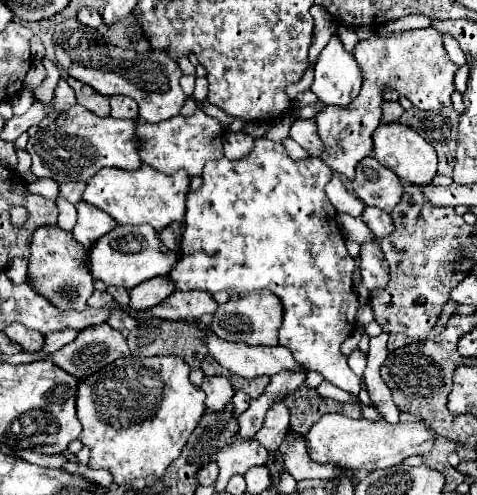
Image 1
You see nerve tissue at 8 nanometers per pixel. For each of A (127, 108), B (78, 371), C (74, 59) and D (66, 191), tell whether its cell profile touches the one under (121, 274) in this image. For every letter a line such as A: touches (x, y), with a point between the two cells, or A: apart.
A: apart
B: apart
C: apart
D: apart

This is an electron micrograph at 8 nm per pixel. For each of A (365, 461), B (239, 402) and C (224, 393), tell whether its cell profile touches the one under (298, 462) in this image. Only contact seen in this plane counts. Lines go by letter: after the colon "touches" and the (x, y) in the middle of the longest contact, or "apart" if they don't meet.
A: touches (315, 461)
B: apart
C: apart

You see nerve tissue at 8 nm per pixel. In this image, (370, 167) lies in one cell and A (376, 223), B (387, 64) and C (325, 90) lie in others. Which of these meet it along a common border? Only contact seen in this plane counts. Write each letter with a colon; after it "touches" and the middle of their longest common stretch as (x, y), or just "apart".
A: touches (379, 208)
B: touches (357, 163)
C: apart

